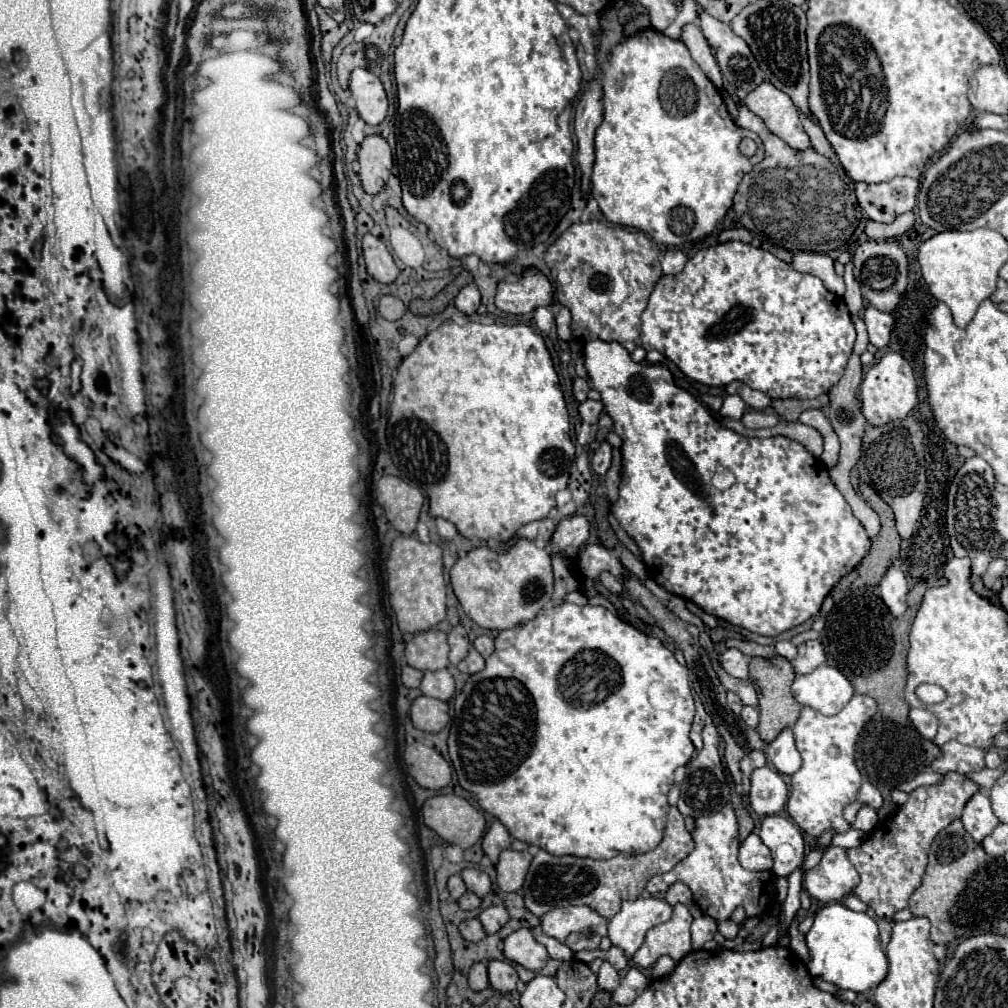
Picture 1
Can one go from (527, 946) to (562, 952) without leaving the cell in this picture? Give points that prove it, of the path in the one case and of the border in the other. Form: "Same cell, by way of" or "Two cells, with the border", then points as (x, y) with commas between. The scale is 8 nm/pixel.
Two cells, with the border (531, 928), (534, 938), (547, 948), (550, 958)

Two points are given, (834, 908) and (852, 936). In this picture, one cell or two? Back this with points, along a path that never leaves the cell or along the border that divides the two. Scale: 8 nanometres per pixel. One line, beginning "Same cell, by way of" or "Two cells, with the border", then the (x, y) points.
Same cell, by way of (839, 923)

